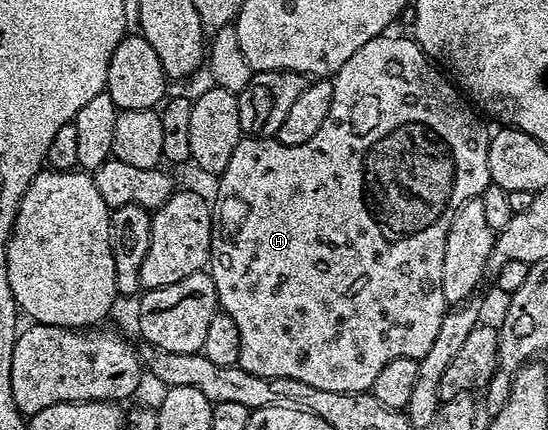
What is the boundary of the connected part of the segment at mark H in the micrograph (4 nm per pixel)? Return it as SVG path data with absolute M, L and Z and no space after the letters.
M379 36L368 40L364 48L356 48L351 58L344 60L332 78L332 108L328 108L328 116L312 140L307 140L305 144L285 146L277 137L243 136L236 144L236 152L232 152L232 160L228 160L228 168L224 168L217 179L218 195L212 198L214 219L208 273L218 293L221 313L232 316L232 320L236 320L236 328L240 328L238 365L256 376L304 380L304 384L312 384L312 388L324 388L327 392L364 394L376 380L376 375L390 361L421 359L439 335L448 309L444 296L444 240L448 240L452 216L456 216L458 209L468 200L481 198L492 184L488 172L488 148L492 134L489 129L486 131L485 124L478 119L479 111L463 97L453 81L450 83L437 70L439 67L426 57L413 37L390 37Z

